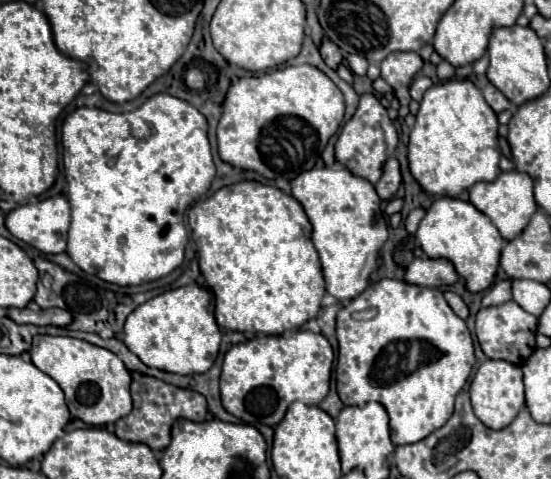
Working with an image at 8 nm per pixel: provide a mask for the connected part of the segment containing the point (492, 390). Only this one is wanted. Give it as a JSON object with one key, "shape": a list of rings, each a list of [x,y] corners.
{"shape":[[[487,359],[475,373],[471,385],[469,385],[469,397],[471,397],[471,405],[475,415],[479,417],[479,421],[483,425],[487,425],[489,429],[503,429],[507,427],[517,413],[521,411],[521,407],[525,405],[525,395],[523,395],[523,373],[519,365],[507,363],[507,361],[495,361],[495,359]]]}

